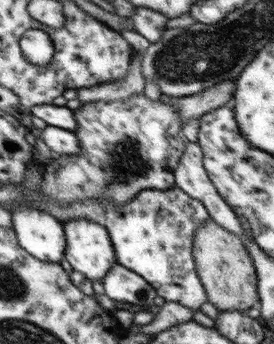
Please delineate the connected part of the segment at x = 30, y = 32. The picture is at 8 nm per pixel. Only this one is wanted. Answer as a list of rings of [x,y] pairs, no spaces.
[[[28,29],[21,36],[20,50],[33,65],[47,65],[56,52],[49,34],[39,29]]]

